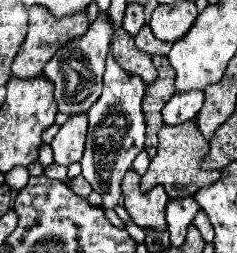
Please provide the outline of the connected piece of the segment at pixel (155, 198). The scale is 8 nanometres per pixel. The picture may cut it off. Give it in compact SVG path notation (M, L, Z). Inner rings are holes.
M128 170L122 180L122 196L124 196L124 208L130 212L132 222L140 228L154 228L164 230L164 208L168 202L168 194L162 186L154 186L150 192L140 192L140 174L134 170Z

